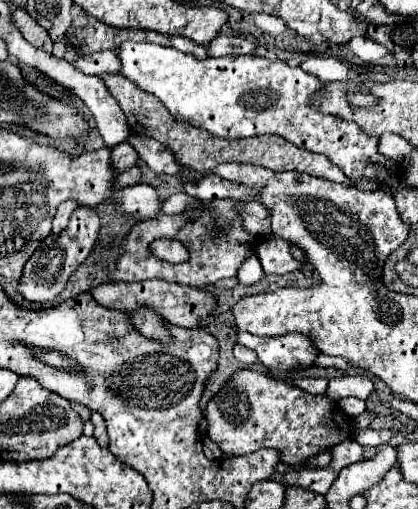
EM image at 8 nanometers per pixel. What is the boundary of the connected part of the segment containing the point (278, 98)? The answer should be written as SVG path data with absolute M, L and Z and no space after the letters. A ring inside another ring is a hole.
M120 43L116 55L120 57L120 73L136 83L138 89L158 97L176 121L206 129L222 139L244 139L266 133L280 135L300 149L326 155L350 181L368 177L382 183L386 177L400 173L396 163L378 153L376 137L362 133L356 123L312 109L310 95L322 81L300 67L258 55L228 55L198 61L194 55L154 43Z

